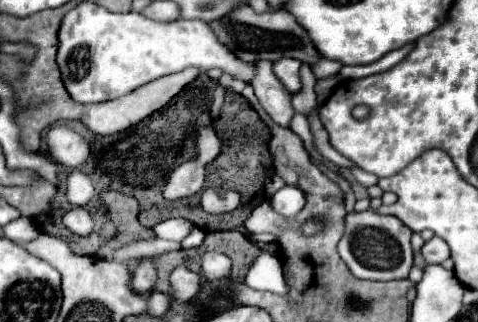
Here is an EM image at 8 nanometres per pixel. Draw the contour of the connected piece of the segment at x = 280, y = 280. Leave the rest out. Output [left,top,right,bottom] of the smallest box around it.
[245,250,287,294]

